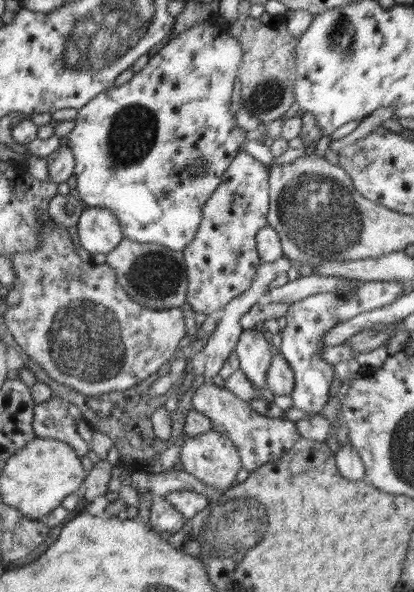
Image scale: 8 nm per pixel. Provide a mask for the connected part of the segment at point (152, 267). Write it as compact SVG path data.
M123 237L111 252L106 263L115 271L123 290L141 306L153 310L181 307L186 302L188 280L183 251L174 251L155 243L140 243Z

